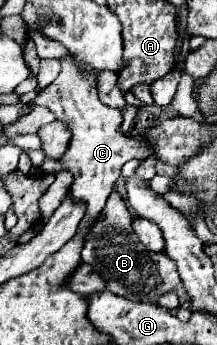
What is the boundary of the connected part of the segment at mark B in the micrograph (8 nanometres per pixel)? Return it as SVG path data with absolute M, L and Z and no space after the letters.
M117 192L109 196L99 220L93 226L93 236L81 250L81 258L83 262L91 264L101 278L105 278L105 288L109 292L133 302L157 302L161 294L175 290L179 284L175 262L165 252L151 252L141 246L131 228L131 214L125 206L125 200Z

